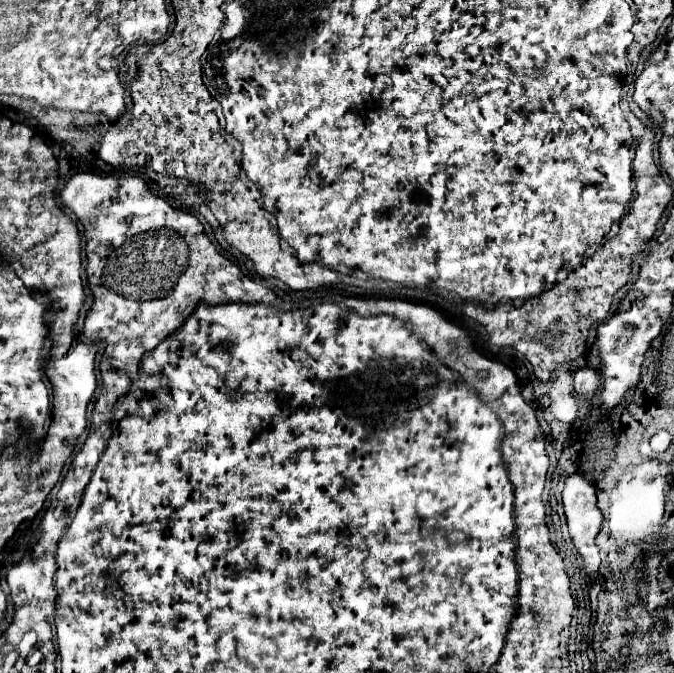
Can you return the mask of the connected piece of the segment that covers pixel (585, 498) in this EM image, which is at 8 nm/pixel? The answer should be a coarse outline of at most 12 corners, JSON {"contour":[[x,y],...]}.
{"contour":[[582,475],[566,479],[570,537],[584,557],[590,601],[597,605],[602,513],[596,489]]}

